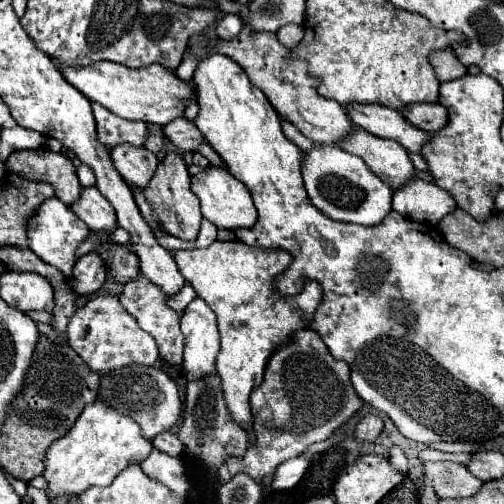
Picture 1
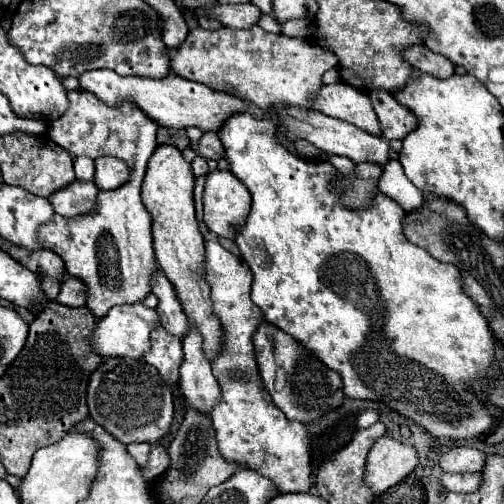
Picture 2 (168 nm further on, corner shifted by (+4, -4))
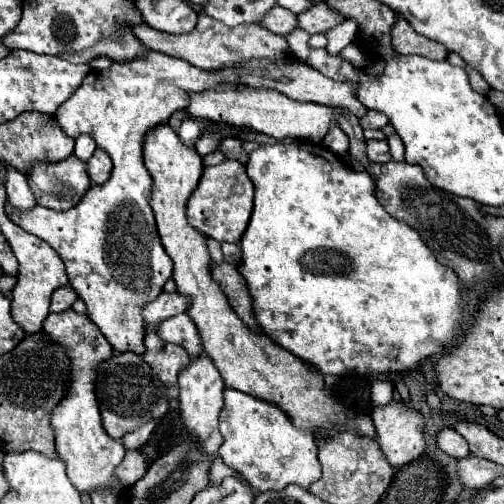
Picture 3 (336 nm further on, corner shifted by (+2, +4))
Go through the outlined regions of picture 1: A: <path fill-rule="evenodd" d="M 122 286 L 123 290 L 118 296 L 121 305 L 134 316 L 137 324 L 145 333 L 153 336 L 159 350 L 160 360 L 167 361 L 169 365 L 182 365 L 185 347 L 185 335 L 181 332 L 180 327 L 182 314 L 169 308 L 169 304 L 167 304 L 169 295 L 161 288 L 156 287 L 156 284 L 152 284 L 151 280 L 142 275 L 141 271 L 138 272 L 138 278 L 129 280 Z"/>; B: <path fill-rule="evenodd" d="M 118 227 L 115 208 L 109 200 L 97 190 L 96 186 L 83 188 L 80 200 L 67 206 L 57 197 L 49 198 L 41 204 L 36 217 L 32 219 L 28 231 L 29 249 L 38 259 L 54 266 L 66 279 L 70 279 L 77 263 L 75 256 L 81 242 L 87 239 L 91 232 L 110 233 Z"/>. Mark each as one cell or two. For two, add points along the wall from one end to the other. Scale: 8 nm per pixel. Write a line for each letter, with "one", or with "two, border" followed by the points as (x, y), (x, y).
A: one
B: two, border (70, 206), (70, 209), (92, 231)

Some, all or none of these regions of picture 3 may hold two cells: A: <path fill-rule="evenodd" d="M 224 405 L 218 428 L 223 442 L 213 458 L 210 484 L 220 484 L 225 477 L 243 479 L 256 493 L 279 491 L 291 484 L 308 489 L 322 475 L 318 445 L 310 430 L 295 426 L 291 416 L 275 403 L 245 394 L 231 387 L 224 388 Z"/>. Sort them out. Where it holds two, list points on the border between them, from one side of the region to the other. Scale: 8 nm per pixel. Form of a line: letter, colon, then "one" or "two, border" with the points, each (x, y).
A: two, border (216, 455), (229, 466), (242, 478)

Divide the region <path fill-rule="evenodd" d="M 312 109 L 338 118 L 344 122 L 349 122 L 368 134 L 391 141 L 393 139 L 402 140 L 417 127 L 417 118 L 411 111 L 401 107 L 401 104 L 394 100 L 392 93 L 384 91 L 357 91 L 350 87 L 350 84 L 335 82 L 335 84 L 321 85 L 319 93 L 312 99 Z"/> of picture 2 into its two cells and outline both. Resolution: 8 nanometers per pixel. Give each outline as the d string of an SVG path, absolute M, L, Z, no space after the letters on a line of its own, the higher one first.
M335 82L335 84L321 85L319 93L312 99L312 109L349 122L368 134L380 137L381 128L371 105L369 95L364 91L357 91L350 84Z
M368 91L367 93L379 120L381 139L402 140L415 130L417 118L411 111L401 107L401 104L394 100L392 93L384 91Z

